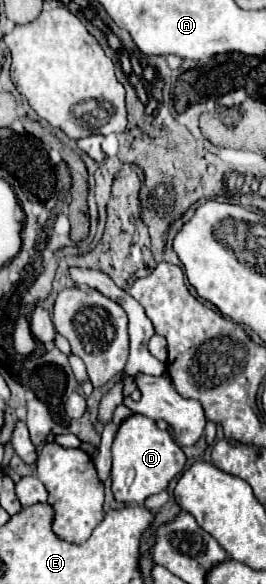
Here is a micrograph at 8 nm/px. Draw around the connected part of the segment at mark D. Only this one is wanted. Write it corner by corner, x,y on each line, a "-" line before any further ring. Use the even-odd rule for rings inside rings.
131,414
119,424
111,452
113,452
113,470
111,470
113,494
115,500
123,504
143,504
149,496
159,494
185,468
187,462
187,456
173,442
171,434
167,430
159,430
155,426
155,420
143,414

